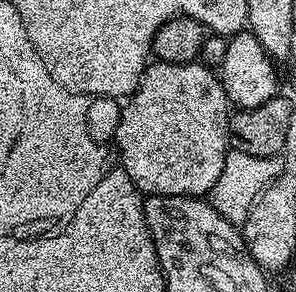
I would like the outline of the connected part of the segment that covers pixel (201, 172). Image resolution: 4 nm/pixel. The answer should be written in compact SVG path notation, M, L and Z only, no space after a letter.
M151 63L138 81L138 87L121 109L118 128L114 134L118 156L122 159L119 160L120 167L126 171L128 178L132 178L139 192L147 197L205 197L216 186L220 170L224 170L226 153L230 148L231 115L232 105L226 98L221 79L205 64Z

